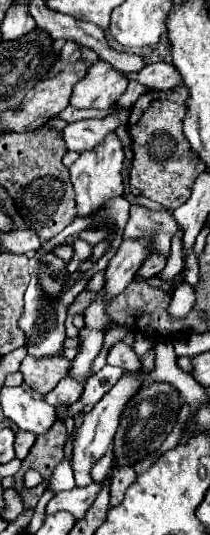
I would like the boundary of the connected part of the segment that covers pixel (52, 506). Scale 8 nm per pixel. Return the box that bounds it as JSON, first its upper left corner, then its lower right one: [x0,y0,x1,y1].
[46,483,100,519]

